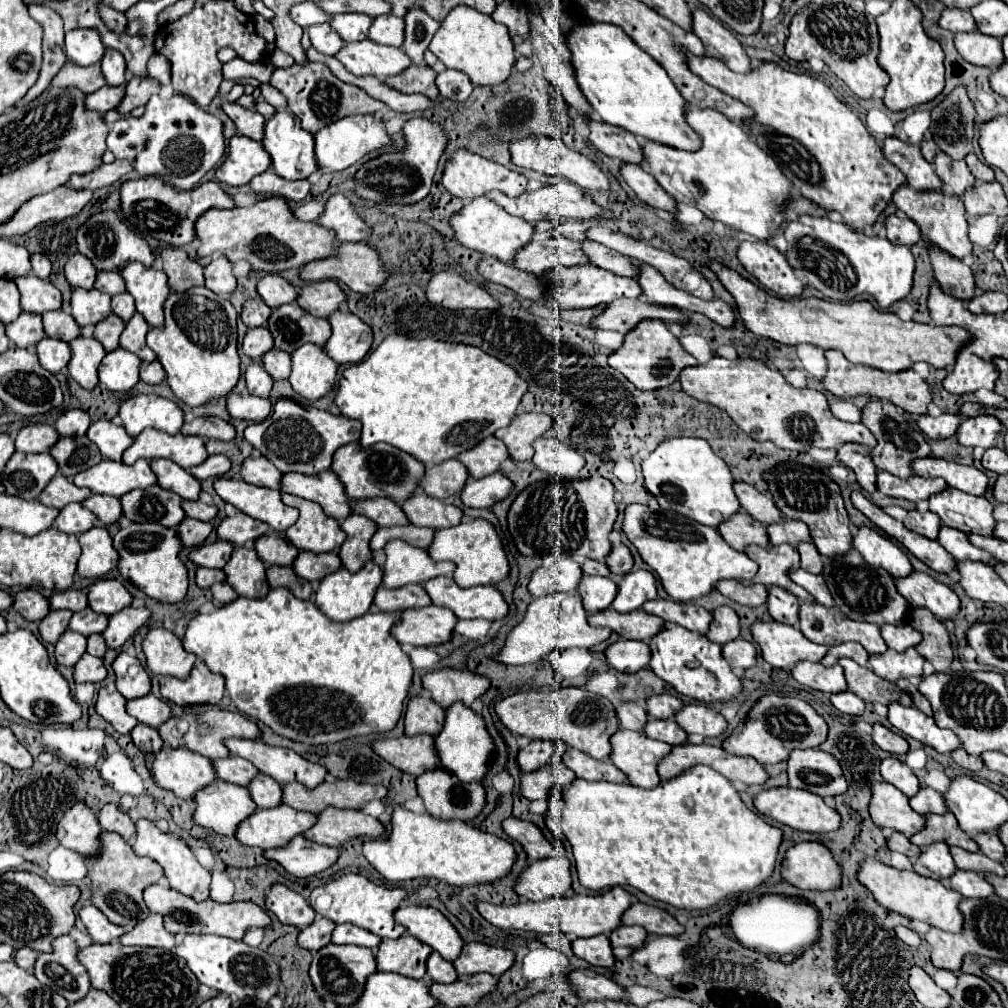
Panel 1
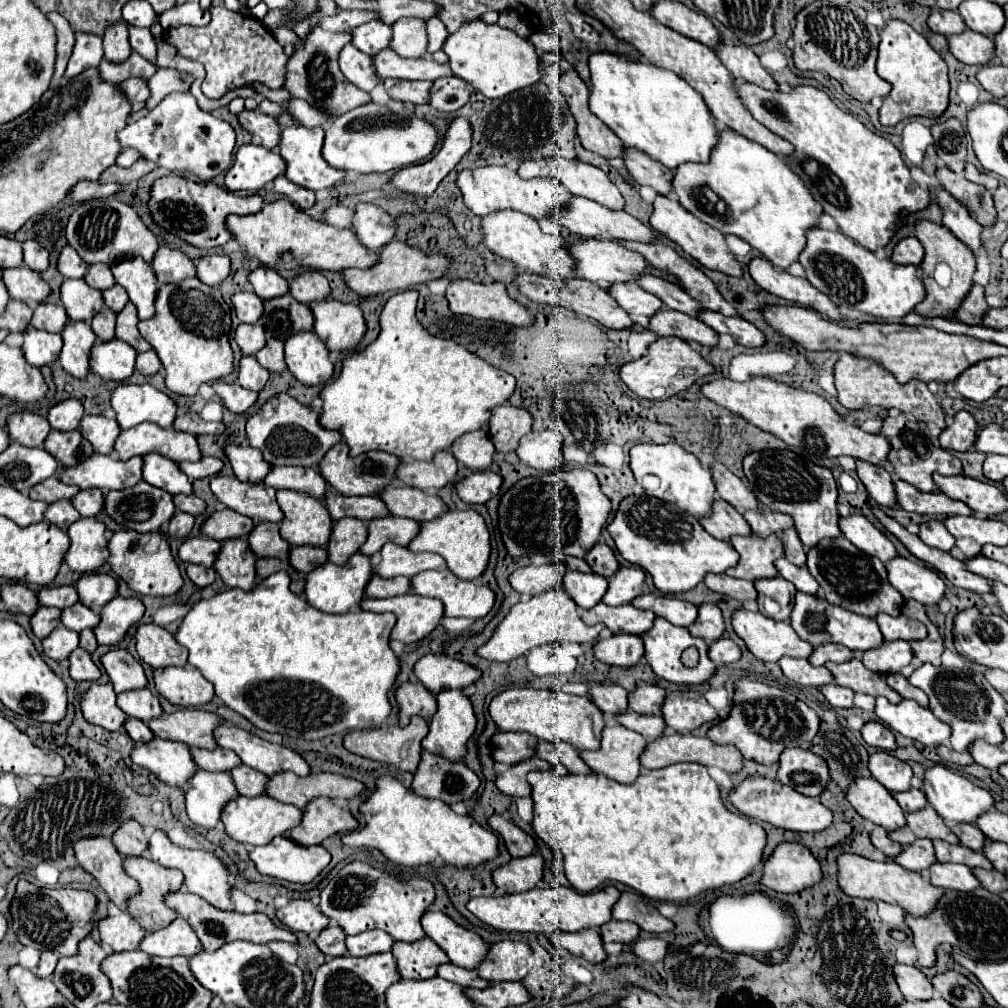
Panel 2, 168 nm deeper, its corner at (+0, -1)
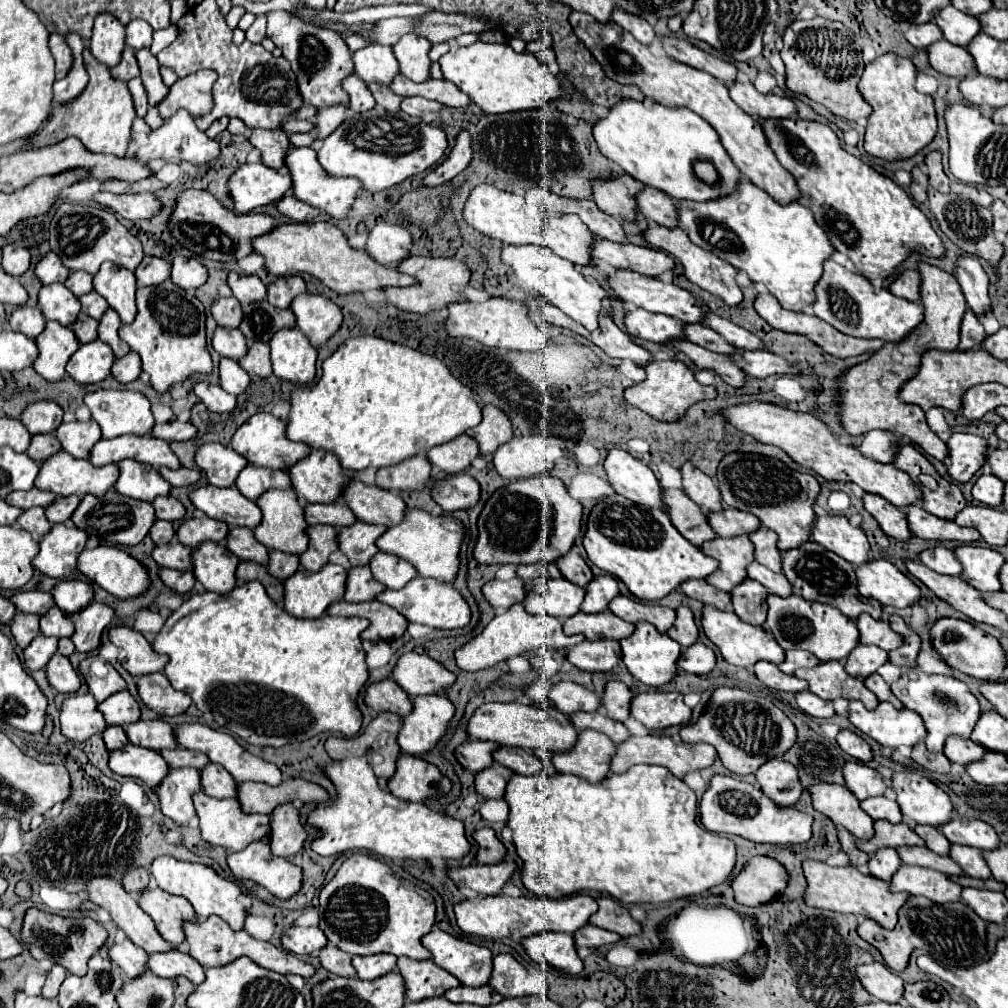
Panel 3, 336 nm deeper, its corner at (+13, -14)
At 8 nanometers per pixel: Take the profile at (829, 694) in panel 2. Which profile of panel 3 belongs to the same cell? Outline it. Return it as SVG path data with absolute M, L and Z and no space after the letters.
M799 691L799 693L795 695L795 699L797 699L799 709L805 711L807 715L811 715L811 717L829 719L829 717L835 715L835 711L833 711L833 703L821 699L821 697L817 697L817 695L813 695L811 691Z

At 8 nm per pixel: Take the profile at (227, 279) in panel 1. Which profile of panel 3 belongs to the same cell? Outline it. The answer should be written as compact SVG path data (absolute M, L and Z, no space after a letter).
M175 257L171 263L171 279L183 289L195 291L207 281L207 269L193 257Z

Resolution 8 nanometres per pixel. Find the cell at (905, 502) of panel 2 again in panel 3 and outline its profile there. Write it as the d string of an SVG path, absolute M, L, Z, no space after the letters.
M921 503L907 507L907 521L913 535L921 539L933 539L933 541L959 541L959 543L973 543L979 541L981 535L975 529L959 527L953 521L937 519L935 515L927 513Z

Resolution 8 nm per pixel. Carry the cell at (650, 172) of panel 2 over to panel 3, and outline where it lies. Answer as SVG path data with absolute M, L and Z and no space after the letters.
M645 187L639 195L637 195L637 203L639 203L639 211L657 221L659 225L667 227L667 229L673 229L673 227L679 227L679 219L677 219L677 209L679 209L679 203L673 201L669 195L657 191L657 189L651 189L651 187Z

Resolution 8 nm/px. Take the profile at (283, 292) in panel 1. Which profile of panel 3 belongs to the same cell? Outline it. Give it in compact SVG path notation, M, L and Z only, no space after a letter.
M235 271L229 273L227 279L233 295L243 303L253 303L253 301L261 301L267 297L267 287L261 283L261 279L257 275L239 275Z

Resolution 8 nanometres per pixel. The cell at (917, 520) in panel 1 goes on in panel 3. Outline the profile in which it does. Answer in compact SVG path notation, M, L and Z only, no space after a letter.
M945 547L923 551L921 561L927 567L931 567L935 573L941 573L941 575L961 575L961 571L963 571L961 563L955 559L955 553Z

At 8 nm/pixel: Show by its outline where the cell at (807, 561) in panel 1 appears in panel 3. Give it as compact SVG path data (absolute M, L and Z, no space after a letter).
M761 527L761 531L749 533L751 543L755 545L755 561L769 567L771 571L781 571L781 551L777 549L777 535L769 531L767 527Z

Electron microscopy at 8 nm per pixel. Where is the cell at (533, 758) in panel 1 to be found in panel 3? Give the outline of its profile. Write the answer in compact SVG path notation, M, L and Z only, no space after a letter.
M465 741L455 749L455 759L471 773L477 773L493 765L493 757L491 757L493 751L495 751L495 743L491 741Z

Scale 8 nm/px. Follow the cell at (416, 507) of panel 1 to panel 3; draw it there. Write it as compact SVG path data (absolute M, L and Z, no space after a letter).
M351 477L343 487L341 499L353 509L357 519L385 527L401 523L407 509L399 495L379 489L377 485L365 485L357 477Z

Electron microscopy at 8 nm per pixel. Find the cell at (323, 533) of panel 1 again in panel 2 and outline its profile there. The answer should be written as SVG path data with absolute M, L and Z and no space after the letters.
M278 490L278 504L284 512L280 534L294 546L318 546L324 548L332 534L332 518L326 506L306 494L294 490Z

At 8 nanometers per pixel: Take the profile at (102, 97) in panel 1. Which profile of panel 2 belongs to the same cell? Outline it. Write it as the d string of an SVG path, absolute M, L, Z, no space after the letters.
M128 78L126 82L118 84L118 90L122 90L122 94L128 98L130 104L144 102L150 94L148 86L146 86L146 80L142 80L142 78Z

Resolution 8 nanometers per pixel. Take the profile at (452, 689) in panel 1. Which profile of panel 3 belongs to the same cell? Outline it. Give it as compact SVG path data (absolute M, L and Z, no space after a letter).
M409 651L397 659L393 667L393 679L401 685L401 689L405 689L407 695L417 697L445 693L445 687L453 685L455 675L429 655Z

